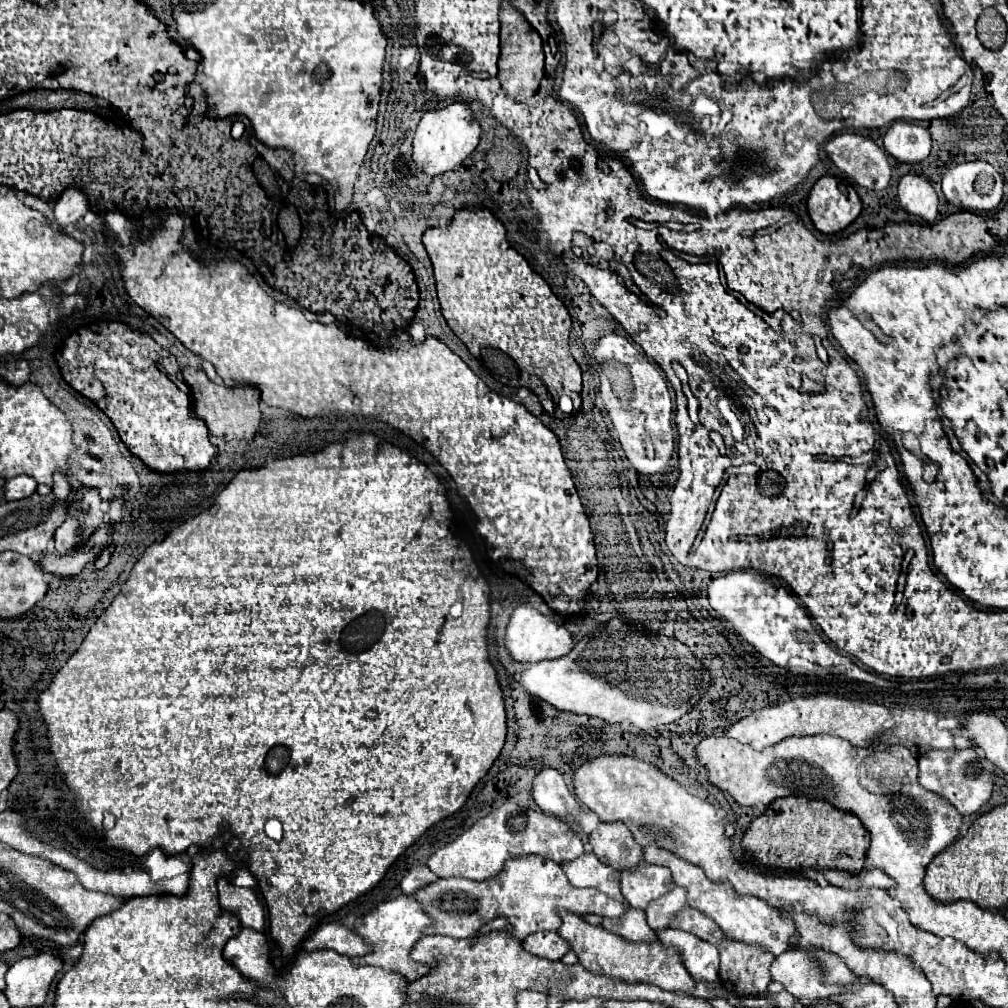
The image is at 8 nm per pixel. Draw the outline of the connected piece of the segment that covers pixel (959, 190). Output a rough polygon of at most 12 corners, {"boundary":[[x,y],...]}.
{"boundary":[[987,162],[947,170],[941,190],[957,210],[993,212],[1003,178]]}

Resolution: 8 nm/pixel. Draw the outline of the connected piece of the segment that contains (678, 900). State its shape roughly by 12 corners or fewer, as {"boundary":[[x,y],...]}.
{"boundary":[[673,888],[645,908],[647,924],[665,930],[687,908],[687,890]]}

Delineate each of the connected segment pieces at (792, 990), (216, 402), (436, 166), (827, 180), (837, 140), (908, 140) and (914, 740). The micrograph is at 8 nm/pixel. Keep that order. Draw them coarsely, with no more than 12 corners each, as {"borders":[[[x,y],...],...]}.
{"borders":[[[801,950],[771,964],[771,978],[803,1004],[845,992],[825,986]],[[183,368],[211,436],[253,440],[261,392],[213,384]],[[465,102],[425,112],[413,162],[427,176],[461,164],[481,128]],[[823,176],[807,210],[821,234],[859,216],[861,200],[845,180]],[[837,134],[825,150],[855,184],[883,190],[887,154],[861,134]],[[895,122],[883,148],[897,162],[919,164],[931,152],[923,124]],[[819,693],[755,710],[725,736],[765,750],[833,734],[853,746],[953,750],[926,709]]]}

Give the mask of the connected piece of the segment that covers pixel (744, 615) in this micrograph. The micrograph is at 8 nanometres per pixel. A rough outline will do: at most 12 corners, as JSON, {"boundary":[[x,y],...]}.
{"boundary":[[727,572],[711,608],[761,656],[803,676],[881,686],[825,644],[807,610],[761,572]]}

